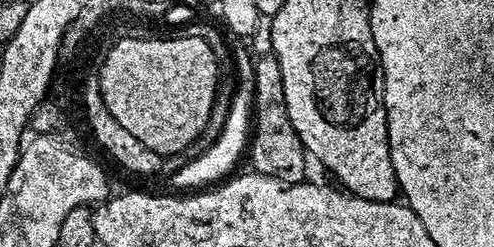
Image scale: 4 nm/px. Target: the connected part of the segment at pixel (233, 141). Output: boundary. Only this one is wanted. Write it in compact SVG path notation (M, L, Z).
M245 45L233 47L233 58L238 73L238 90L231 102L231 112L228 113L227 124L218 138L209 143L203 154L195 156L191 162L186 162L170 178L169 189L174 192L198 192L203 188L213 187L221 183L235 169L238 157L248 150L248 139L252 133L252 111L254 109L254 64L255 59L245 50Z

